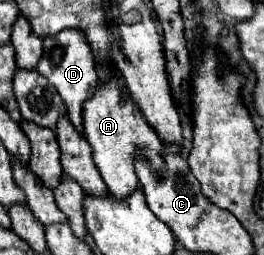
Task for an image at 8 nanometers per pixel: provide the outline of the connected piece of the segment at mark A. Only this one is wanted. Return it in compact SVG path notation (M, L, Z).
M114 82L100 84L98 94L86 102L86 114L84 114L84 130L86 130L86 140L92 146L92 160L102 176L102 180L108 186L108 192L118 198L126 200L134 190L138 190L138 176L134 170L136 156L144 154L146 162L150 162L150 168L156 172L162 172L164 168L164 158L162 150L164 144L158 140L156 132L146 124L138 108L128 102L126 106L120 106L120 90L114 86Z

